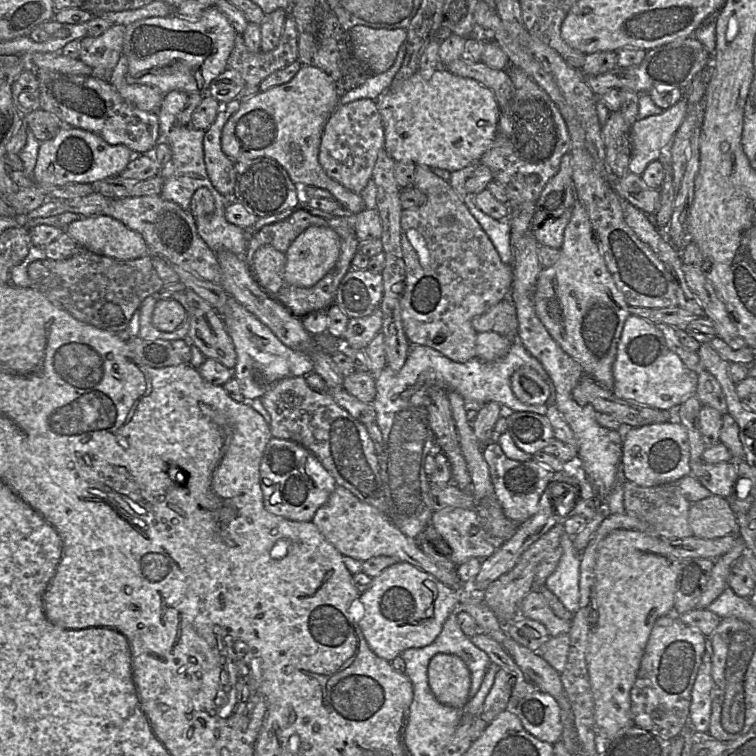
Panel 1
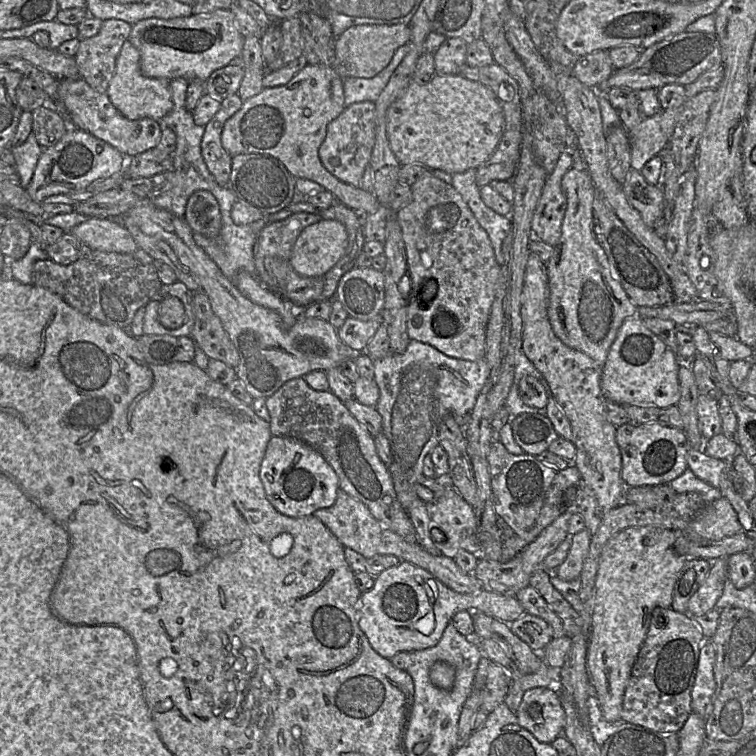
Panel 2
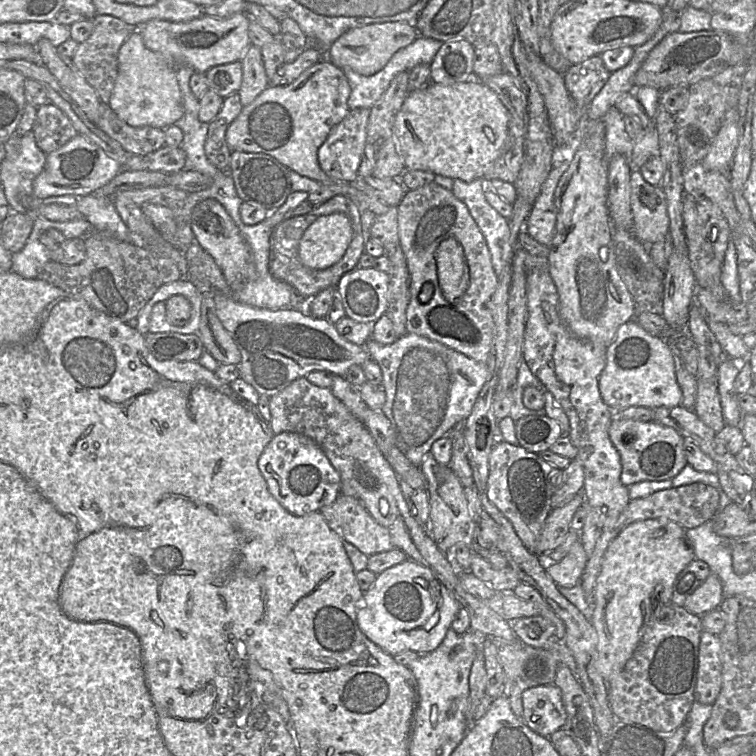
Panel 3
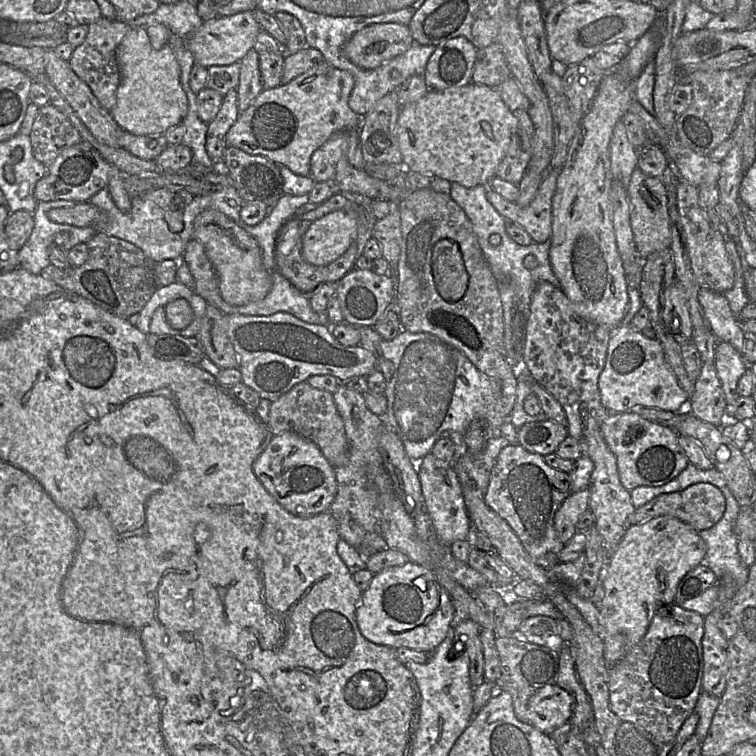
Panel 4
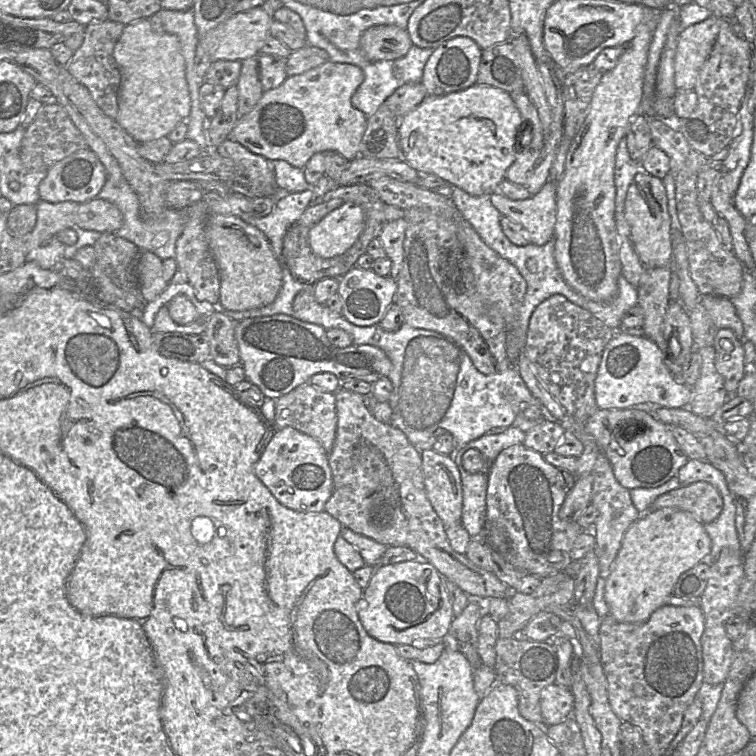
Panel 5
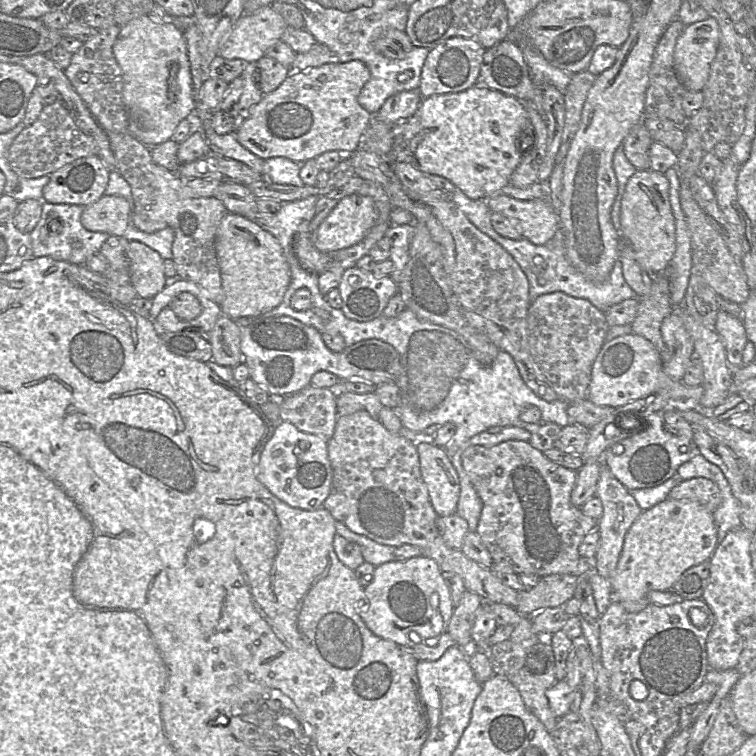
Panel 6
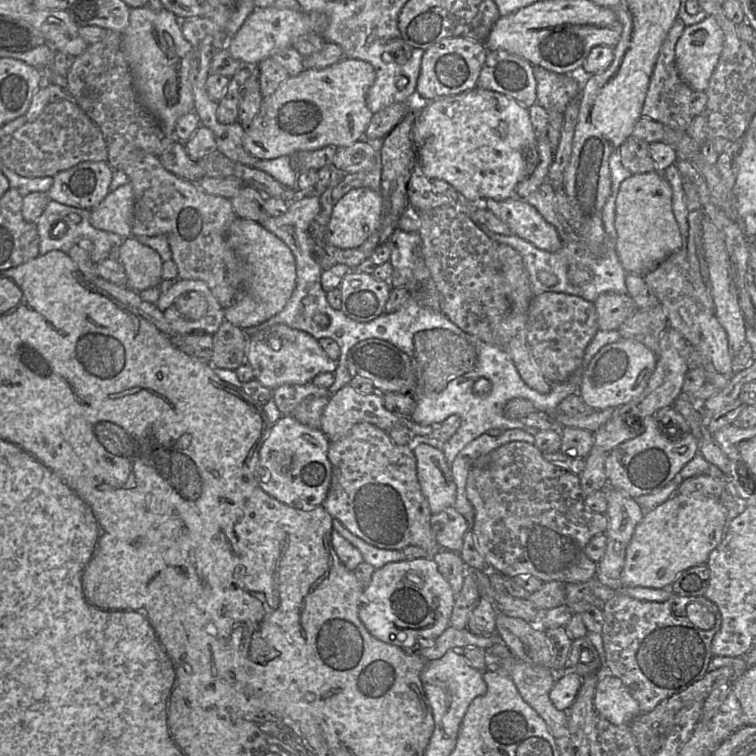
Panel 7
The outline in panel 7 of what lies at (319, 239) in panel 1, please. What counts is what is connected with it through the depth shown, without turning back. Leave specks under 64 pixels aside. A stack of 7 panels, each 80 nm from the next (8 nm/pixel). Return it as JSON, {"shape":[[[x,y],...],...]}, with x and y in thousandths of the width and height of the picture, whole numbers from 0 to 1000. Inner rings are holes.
{"shape":[[[463,251],[440,272],[431,304],[434,321],[452,329],[479,324],[501,302],[505,269],[503,254]]]}

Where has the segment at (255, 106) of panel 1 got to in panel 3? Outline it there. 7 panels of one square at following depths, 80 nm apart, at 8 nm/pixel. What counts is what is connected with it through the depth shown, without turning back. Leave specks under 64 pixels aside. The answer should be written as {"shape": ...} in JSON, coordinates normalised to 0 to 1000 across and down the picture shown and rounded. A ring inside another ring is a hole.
{"shape":[[[429,75],[405,91],[386,110],[376,114],[356,112],[333,136],[320,143],[302,167],[299,188],[306,200],[349,202],[362,208],[381,224],[398,233],[423,241],[464,262],[472,272],[483,272],[497,286],[509,283],[516,272],[495,258],[485,258],[463,241],[434,233],[423,221],[419,202],[438,171],[464,147],[460,131],[464,115],[455,94]]]}

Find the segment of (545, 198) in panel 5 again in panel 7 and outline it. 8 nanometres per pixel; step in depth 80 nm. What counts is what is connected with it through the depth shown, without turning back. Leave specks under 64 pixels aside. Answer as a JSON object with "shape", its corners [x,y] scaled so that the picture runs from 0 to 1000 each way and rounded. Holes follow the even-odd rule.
{"shape":[[[677,259],[665,266],[642,263],[638,271],[669,296],[677,311],[728,335],[742,328],[742,317],[734,300],[688,262]]]}

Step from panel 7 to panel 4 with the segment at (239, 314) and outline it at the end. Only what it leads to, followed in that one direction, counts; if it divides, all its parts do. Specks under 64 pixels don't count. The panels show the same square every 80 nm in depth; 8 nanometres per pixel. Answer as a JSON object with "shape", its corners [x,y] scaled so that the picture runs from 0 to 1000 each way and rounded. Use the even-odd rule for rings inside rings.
{"shape":[[[274,276],[259,287],[255,313],[269,324],[283,352],[296,398],[319,405],[352,393],[360,380],[358,365],[348,351],[340,317],[321,300],[294,280]]]}

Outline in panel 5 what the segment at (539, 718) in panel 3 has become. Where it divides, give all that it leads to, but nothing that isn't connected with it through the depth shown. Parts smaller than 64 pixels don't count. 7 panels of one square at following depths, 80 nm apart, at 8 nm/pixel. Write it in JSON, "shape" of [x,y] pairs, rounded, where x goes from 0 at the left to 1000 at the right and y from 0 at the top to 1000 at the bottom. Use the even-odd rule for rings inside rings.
{"shape":[[[734,902],[722,907],[714,918],[714,937],[724,962],[742,956],[757,947],[758,918],[754,910]]]}

